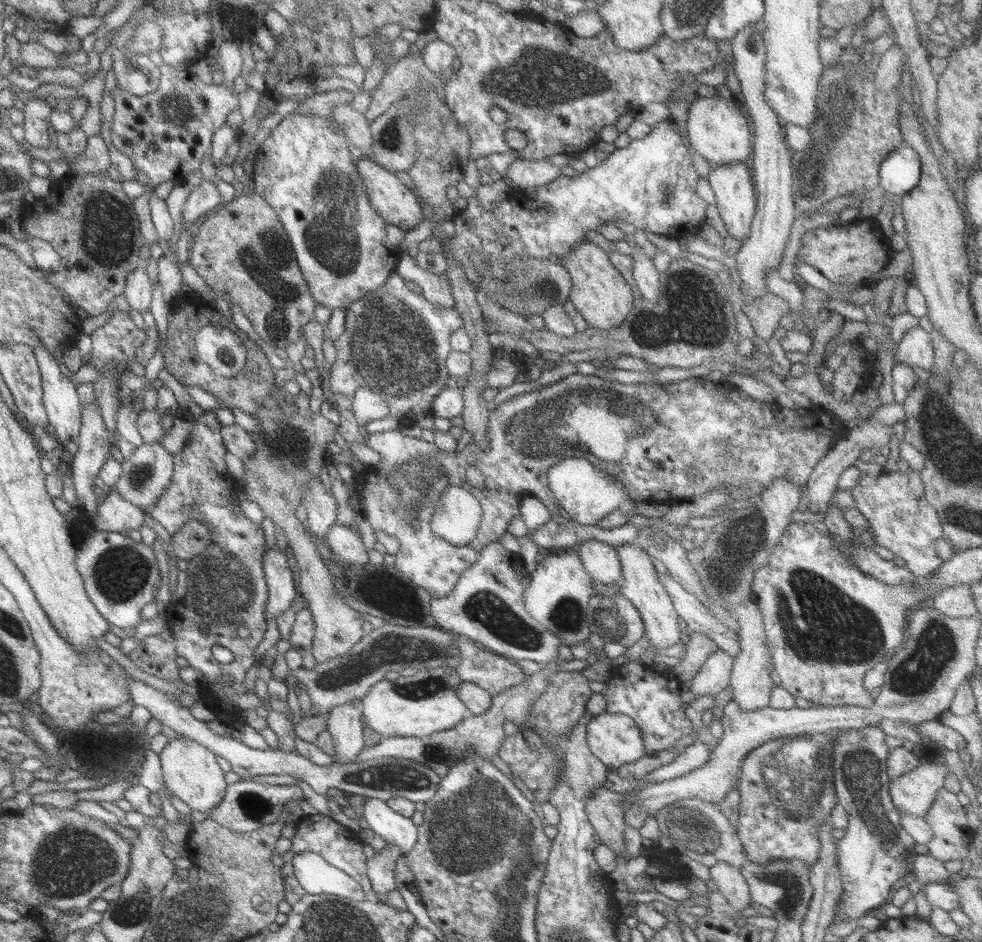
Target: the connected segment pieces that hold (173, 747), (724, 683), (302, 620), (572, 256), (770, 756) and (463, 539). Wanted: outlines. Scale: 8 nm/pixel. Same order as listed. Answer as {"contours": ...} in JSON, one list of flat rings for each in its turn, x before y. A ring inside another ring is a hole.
{"contours":[[[179,736,179,738,169,739,167,744,158,754,160,761,160,772,165,788,169,793,185,802,192,810,203,813,219,805,223,793,225,793,224,773,216,763,216,756,203,746]],[[716,649,711,656,707,656,699,671,692,677,691,684,684,684,689,688,689,694,694,700,700,695,715,697,729,685,733,659,730,654,719,649]],[[307,608,300,609,294,614,293,625,289,632,291,650,299,652,303,669,311,670,315,661,311,656,311,641,313,640,313,620]],[[587,241,579,242,557,263,570,277,571,287,568,300,583,317,587,326,609,331,610,328,619,327,623,323,623,319,629,314,629,309,633,307,634,296,630,287,607,260,606,252]],[[836,732,813,734,805,739,776,738,751,750,740,763,736,836,748,862,801,860,813,864,819,857,817,828,833,809,833,771,830,744]],[[447,486,429,519,433,535,453,546,463,546,477,532,480,504,465,488]]]}

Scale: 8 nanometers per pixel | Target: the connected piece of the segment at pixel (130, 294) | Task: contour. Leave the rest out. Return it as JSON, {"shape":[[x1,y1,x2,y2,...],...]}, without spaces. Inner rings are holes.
{"shape":[[142,265,137,266,125,276,122,294,125,302,129,304,129,308,136,310,140,314,149,310,151,302,150,291,151,283]]}

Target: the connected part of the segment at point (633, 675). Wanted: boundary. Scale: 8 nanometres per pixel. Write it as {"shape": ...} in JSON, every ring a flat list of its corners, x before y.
{"shape":[[629,661,625,665,610,667,607,688,601,692,605,698,605,711,610,714,627,716,641,733,644,756,656,757,661,750,678,751,683,746,680,741,691,733,692,727,683,711,685,704,680,704,680,685,660,673,651,670,648,664]]}

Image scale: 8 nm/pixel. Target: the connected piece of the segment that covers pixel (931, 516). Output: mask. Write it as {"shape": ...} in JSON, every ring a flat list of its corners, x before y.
{"shape":[[908,468,906,471,881,472,877,476,860,472,857,483,849,492,855,502,853,508,869,524,867,530,871,532,875,546,901,558,904,567,915,577,929,576,939,568,942,560,935,551,935,542,944,539,942,526,937,512,926,504,918,471]]}

